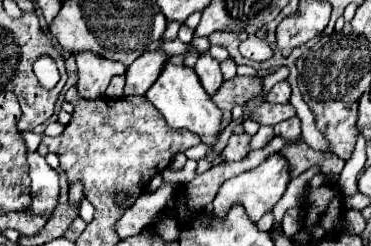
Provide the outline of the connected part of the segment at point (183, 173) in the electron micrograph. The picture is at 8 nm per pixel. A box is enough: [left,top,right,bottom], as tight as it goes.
[162,160,196,184]

